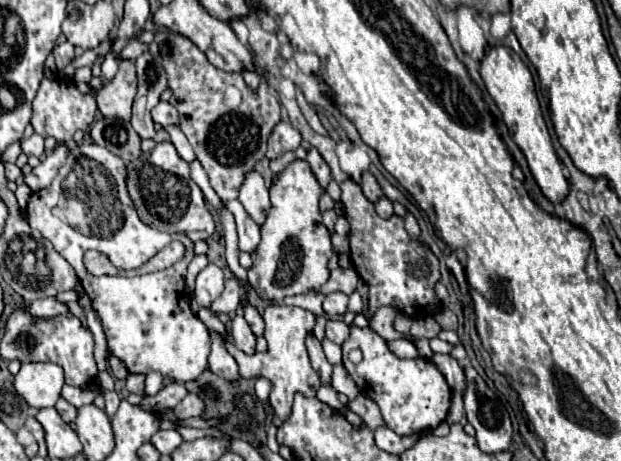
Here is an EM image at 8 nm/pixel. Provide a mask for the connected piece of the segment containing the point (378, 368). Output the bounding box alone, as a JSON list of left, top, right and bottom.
[342,326,452,436]

